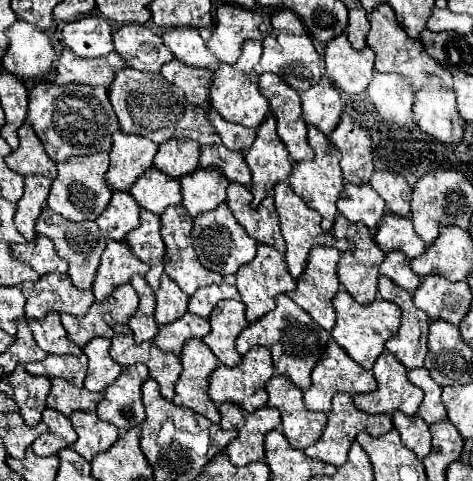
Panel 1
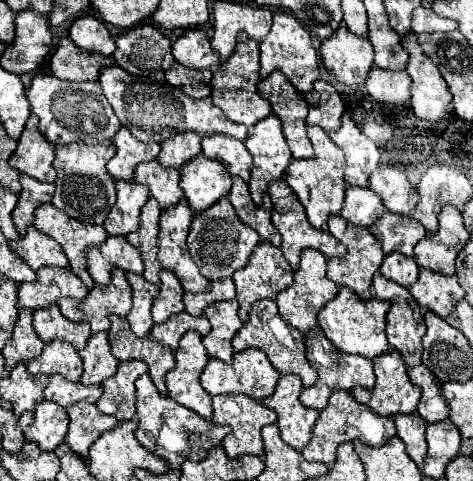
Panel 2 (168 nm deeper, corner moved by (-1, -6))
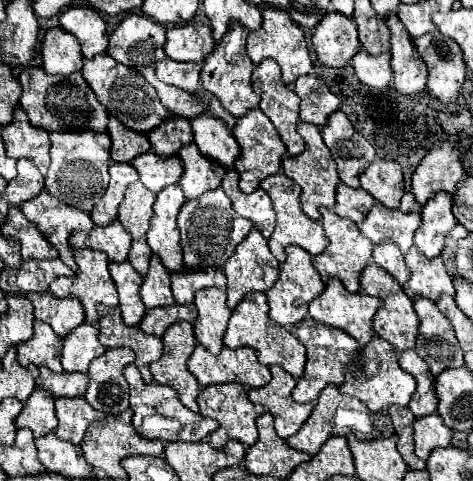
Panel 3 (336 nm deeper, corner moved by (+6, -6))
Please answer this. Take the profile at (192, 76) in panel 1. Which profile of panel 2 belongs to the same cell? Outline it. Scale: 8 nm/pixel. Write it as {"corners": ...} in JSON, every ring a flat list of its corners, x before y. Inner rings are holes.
{"corners":[[178,62,172,64,172,68,166,72,166,82,170,82,174,88,180,88,192,98,206,98,210,96,210,70,194,70,186,68]]}

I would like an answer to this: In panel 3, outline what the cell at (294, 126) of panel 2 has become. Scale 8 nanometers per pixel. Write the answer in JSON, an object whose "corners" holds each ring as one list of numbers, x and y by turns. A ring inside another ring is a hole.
{"corners":[[267,58,253,70,253,88,261,96,261,110,273,122,287,146,289,156,303,152,305,142,297,134,299,122,299,96,281,80,281,68,275,60]]}

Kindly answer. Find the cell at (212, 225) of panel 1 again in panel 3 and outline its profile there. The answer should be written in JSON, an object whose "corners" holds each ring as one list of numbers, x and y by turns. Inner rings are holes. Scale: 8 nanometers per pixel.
{"corners":[[223,188,205,192,205,196,199,196,197,200,187,200,179,212,177,224,181,232,185,266,193,270,207,270,207,268,223,270,223,264,227,262,227,258,233,256,237,244,243,242,253,228,249,220,233,214,231,200,225,196]]}

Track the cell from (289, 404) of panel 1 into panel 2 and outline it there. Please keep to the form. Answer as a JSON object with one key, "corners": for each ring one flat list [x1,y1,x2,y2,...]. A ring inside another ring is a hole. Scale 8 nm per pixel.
{"corners":[[284,374,278,380,276,392,262,400,268,408,278,414,280,436,286,444,302,450,312,438,312,426,318,420,318,412,300,404,298,396,302,392,302,380,296,374]]}

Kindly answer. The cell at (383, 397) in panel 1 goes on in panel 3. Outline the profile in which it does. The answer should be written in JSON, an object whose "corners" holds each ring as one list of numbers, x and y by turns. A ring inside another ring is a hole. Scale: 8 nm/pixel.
{"corners":[[373,336,373,340,369,342,369,346,361,348,359,352,359,358,363,360,363,370,365,370,365,376,361,378,353,378,353,376,347,376,345,384,339,386,339,390,343,394,349,394,349,396,355,396,359,398,371,412,379,412,387,406,399,406,399,408,405,408,411,400,411,394,415,392,415,380,413,376,409,376,407,372,403,372,399,368,399,362,397,362,397,352,393,346,389,346,383,338,379,336]]}

